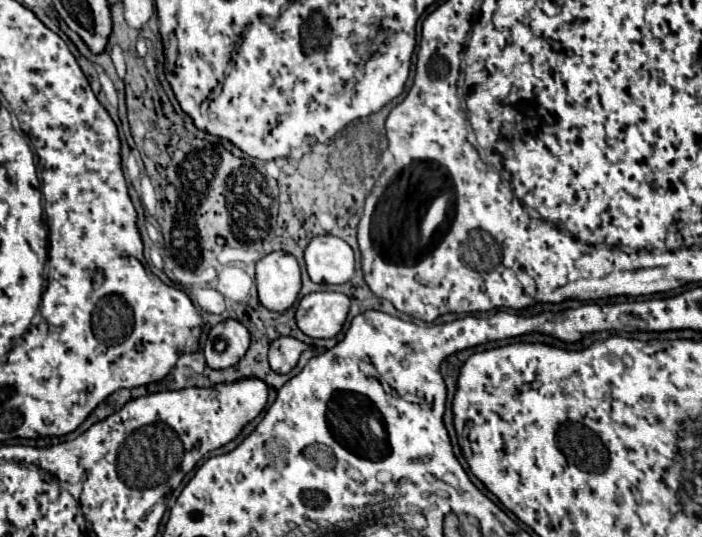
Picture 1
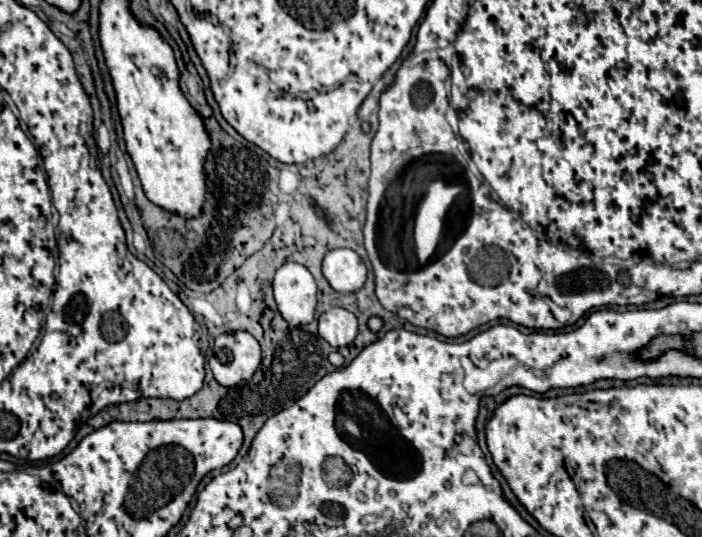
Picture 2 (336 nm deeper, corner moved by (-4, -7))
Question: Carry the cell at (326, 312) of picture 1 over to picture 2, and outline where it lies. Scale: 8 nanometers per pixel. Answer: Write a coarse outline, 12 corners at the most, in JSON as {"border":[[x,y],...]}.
{"border":[[346,308],[320,316],[320,336],[332,348],[352,344],[358,320]]}

